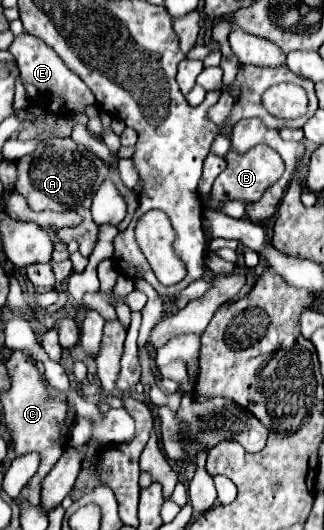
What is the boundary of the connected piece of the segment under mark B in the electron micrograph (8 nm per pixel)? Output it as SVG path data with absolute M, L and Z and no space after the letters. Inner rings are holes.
M256 145L254 149L250 149L244 155L238 155L234 151L230 151L226 155L228 167L222 175L216 177L214 187L212 187L212 197L220 199L220 201L228 201L228 199L240 199L240 201L258 201L264 191L276 183L280 179L280 175L284 173L284 161L282 157L268 145Z

